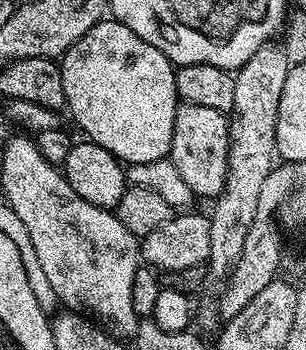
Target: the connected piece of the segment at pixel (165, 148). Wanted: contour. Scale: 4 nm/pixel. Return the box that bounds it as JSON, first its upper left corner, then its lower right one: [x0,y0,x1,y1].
[59,18,178,165]

